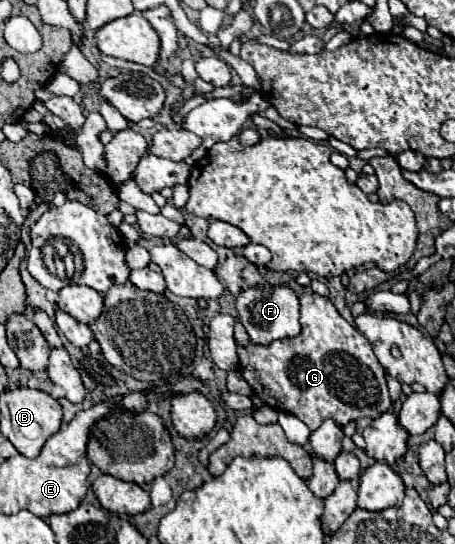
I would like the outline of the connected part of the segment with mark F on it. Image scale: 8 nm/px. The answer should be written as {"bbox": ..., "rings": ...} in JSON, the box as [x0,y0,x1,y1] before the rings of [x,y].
{"bbox":[235,285,301,345],"rings":[[[259,285],[259,287],[247,287],[239,293],[235,307],[239,311],[239,319],[243,327],[249,333],[249,339],[253,343],[267,345],[275,339],[295,337],[301,331],[299,325],[299,297],[297,293],[287,285]]]}

